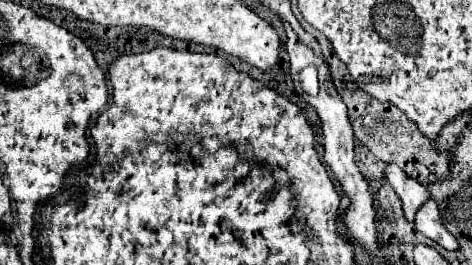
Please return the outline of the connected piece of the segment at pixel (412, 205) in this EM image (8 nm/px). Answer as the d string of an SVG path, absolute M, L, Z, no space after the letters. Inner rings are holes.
M388 164L386 170L384 170L384 174L386 174L388 182L392 184L392 188L396 190L396 194L400 196L406 218L410 222L414 222L416 210L428 200L428 190L422 184L418 184L414 178L406 176L406 172L400 166Z

